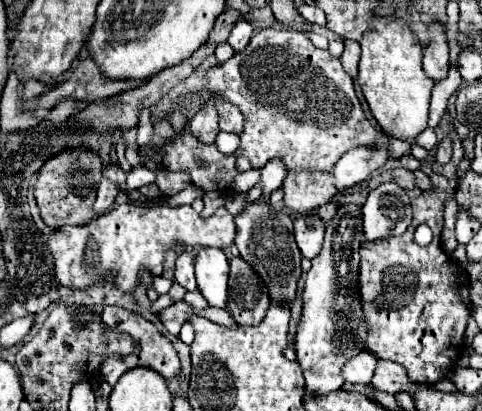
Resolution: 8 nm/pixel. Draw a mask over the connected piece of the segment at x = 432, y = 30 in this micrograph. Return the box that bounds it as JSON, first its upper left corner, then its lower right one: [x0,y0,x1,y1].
[423,22,449,80]

